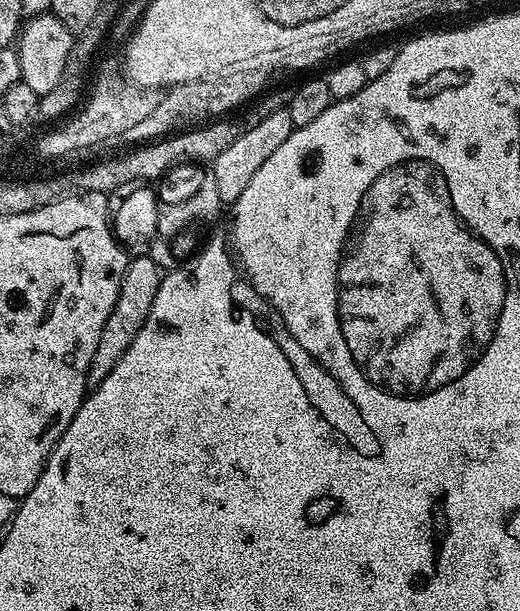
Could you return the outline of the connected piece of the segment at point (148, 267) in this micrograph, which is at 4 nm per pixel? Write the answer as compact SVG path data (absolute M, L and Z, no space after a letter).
M136 254L128 261L128 269L124 271L122 286L118 290L118 302L114 302L114 310L110 310L110 318L106 318L106 326L102 326L102 338L98 338L98 346L94 350L94 358L90 358L88 367L88 387L97 388L118 366L118 358L130 350L130 342L138 338L138 330L146 322L146 314L150 314L150 306L154 306L154 294L158 294L158 286L162 279L161 265L148 254Z

